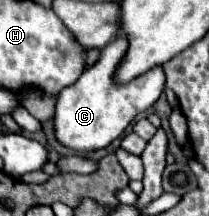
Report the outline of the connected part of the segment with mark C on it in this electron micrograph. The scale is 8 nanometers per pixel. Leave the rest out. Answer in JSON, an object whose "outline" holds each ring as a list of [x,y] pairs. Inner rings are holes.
{"outline":[[[114,39],[102,49],[102,55],[94,67],[84,71],[80,79],[68,87],[64,87],[58,93],[56,99],[56,113],[54,113],[54,135],[58,143],[64,147],[78,151],[78,153],[90,153],[108,147],[114,139],[118,139],[124,129],[134,121],[136,115],[148,111],[164,91],[164,73],[162,67],[150,69],[146,75],[140,75],[132,79],[126,85],[116,85],[112,75],[124,55],[128,43],[124,39]]]}

